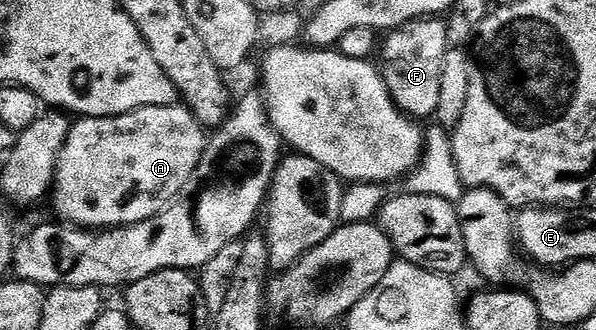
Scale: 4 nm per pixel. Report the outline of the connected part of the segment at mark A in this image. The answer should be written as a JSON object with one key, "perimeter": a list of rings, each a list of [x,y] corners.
{"perimeter":[[[178,103],[170,104],[169,106],[145,106],[132,112],[126,112],[120,116],[85,116],[76,119],[65,138],[65,146],[61,146],[61,150],[59,151],[57,168],[55,170],[55,183],[49,193],[49,201],[51,200],[56,214],[59,215],[56,217],[62,223],[76,228],[102,230],[105,228],[120,228],[126,224],[145,222],[157,215],[158,212],[163,211],[172,200],[178,197],[179,193],[183,191],[183,187],[191,181],[191,175],[197,170],[197,166],[203,157],[204,147],[205,129],[203,125],[195,121],[195,116],[190,110],[185,106],[180,106]]]}

